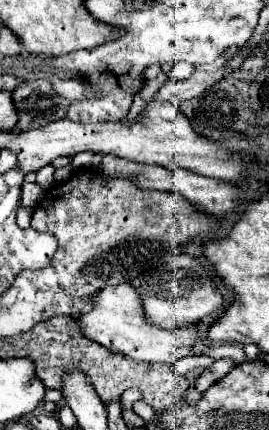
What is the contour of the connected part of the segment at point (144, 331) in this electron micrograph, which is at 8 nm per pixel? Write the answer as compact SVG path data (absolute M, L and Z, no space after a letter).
M120 284L120 286L104 286L104 290L98 290L92 298L92 310L76 316L80 322L82 334L102 346L106 346L110 352L124 354L134 360L146 360L146 362L162 362L162 364L174 364L176 360L188 356L188 354L206 354L212 358L232 358L236 364L242 364L246 358L244 350L240 346L224 344L224 346L214 346L208 348L202 344L198 338L196 326L190 328L180 328L180 330L160 330L156 326L150 326L142 314L142 302L140 294L130 286L130 284Z

